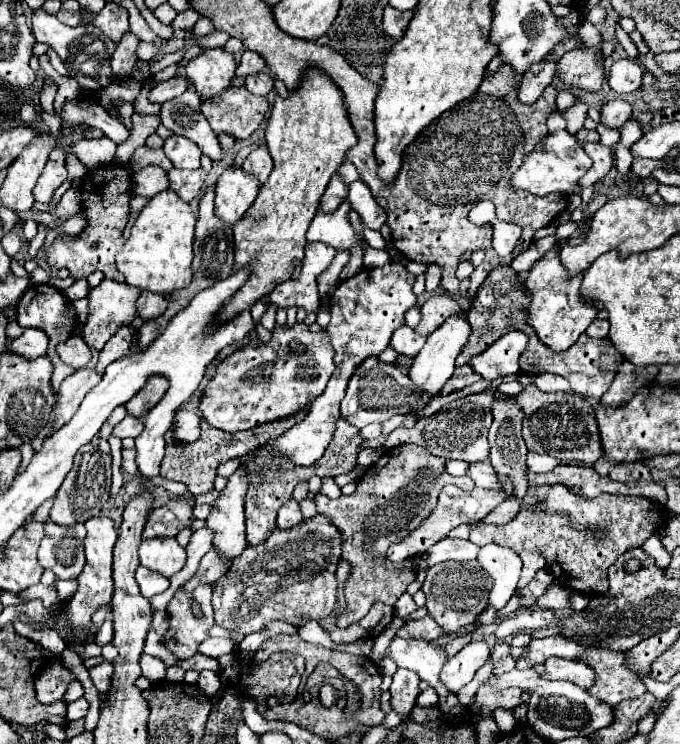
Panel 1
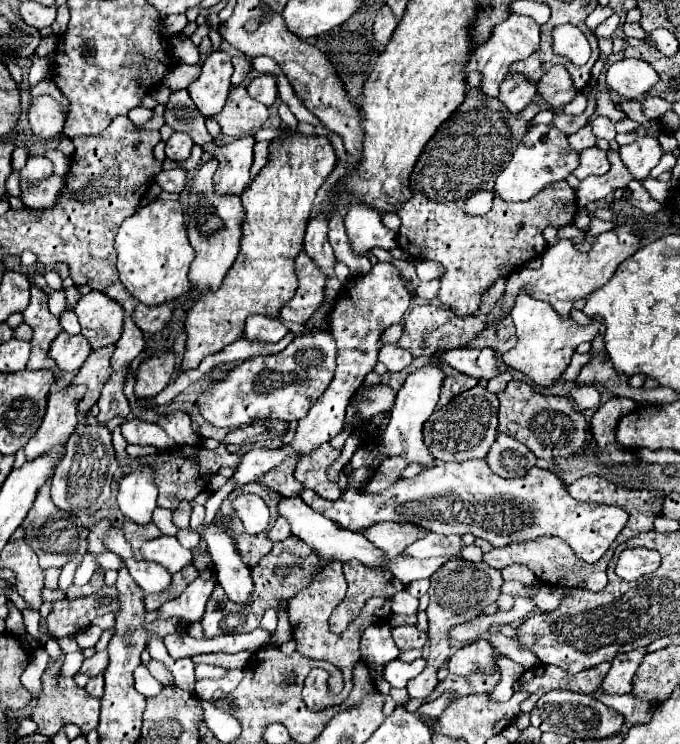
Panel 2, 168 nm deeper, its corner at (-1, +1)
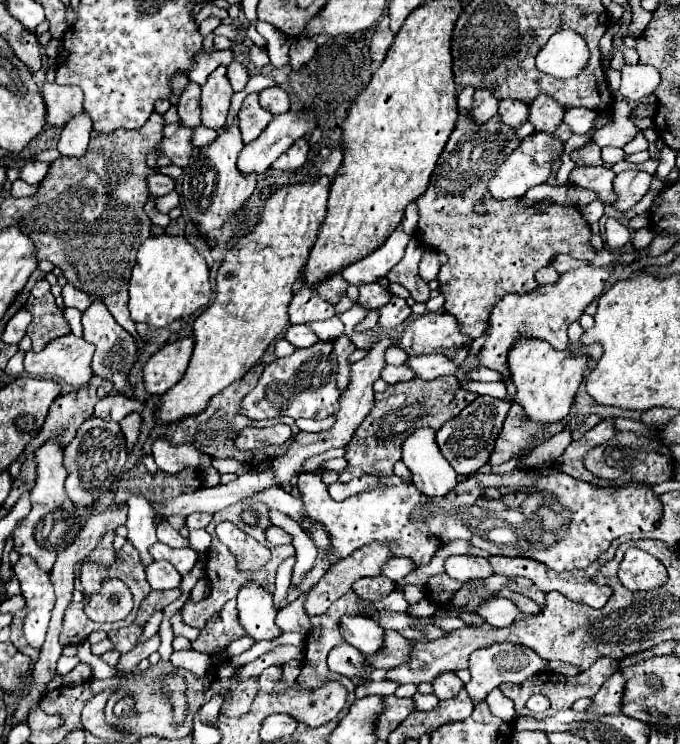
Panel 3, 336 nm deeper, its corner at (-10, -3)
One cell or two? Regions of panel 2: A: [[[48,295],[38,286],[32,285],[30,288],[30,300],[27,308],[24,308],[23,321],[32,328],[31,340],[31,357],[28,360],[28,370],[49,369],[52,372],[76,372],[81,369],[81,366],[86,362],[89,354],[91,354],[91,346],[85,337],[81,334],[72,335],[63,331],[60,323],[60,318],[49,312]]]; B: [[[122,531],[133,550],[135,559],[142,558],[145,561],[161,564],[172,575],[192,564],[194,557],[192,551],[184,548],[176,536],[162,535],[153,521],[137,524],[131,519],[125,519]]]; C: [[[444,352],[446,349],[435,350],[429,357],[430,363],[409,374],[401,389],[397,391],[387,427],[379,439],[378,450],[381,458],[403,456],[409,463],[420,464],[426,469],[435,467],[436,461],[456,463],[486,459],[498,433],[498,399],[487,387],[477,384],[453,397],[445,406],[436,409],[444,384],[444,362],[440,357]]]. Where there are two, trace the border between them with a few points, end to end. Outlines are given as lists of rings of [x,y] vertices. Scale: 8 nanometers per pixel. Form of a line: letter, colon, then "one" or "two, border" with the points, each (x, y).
A: two, border (63, 331), (49, 346), (49, 355), (60, 368)
B: two, border (161, 535), (145, 541), (139, 547), (139, 555), (141, 557)
C: two, border (436, 409), (423, 423), (422, 430), (423, 443), (436, 460)

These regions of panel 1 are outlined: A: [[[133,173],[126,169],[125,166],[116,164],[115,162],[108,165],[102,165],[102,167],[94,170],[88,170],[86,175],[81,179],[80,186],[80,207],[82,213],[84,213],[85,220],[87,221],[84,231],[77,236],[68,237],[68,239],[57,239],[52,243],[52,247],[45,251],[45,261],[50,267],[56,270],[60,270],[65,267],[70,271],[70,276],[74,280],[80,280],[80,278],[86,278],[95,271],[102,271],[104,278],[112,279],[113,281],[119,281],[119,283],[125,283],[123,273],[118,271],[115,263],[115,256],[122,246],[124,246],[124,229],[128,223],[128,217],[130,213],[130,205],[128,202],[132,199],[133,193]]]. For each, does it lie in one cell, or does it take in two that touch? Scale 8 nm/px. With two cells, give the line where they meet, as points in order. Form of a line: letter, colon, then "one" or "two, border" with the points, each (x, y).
A: one

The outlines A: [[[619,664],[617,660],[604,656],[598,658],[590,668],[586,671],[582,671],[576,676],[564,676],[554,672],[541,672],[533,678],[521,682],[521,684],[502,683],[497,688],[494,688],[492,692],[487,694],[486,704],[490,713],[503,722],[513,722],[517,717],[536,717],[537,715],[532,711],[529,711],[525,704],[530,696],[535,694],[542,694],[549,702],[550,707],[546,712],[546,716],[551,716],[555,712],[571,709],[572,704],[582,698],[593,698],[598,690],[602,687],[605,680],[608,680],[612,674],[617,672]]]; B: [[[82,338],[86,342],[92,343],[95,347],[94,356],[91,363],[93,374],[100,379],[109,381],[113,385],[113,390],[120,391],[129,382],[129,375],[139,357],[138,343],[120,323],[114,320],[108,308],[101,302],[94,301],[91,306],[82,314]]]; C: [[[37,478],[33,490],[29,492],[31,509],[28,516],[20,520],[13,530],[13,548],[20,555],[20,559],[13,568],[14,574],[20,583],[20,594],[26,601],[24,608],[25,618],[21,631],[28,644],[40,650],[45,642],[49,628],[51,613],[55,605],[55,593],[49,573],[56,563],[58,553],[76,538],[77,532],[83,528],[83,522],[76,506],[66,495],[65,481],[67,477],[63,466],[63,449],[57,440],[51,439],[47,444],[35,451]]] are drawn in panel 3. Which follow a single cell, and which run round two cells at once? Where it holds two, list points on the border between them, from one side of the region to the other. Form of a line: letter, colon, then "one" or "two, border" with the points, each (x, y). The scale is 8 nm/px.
A: two, border (498, 687), (513, 704), (517, 716)
B: one
C: two, border (20, 557), (27, 555), (48, 573)

